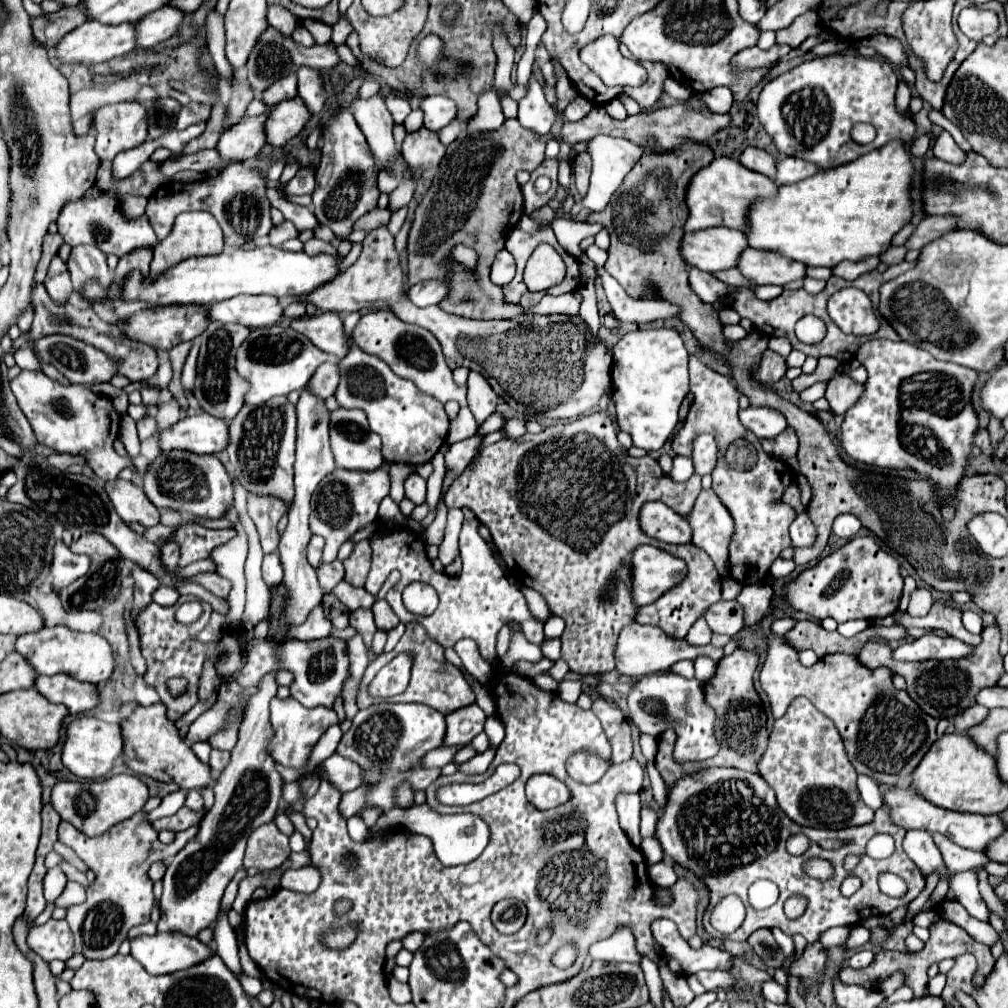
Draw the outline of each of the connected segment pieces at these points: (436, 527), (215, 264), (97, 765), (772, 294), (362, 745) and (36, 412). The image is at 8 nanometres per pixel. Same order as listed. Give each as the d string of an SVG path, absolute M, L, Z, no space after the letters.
M441 504L441 508L439 508L439 512L437 512L437 518L435 518L435 522L425 530L425 534L423 534L423 538L425 538L425 542L427 544L441 544L443 542L443 530L445 530L445 518L447 518L447 506L445 504Z
M265 246L265 248L253 248L253 250L235 250L233 254L189 258L169 268L155 282L151 282L149 278L141 278L139 272L131 272L121 290L117 286L103 290L101 284L87 282L85 296L87 298L109 296L109 298L121 298L121 300L141 300L141 302L147 302L149 306L169 306L169 304L211 306L213 302L229 300L239 294L271 294L277 298L287 298L287 296L299 298L331 282L341 272L339 264L341 264L339 254L307 256L305 252L285 252L281 248Z
M83 716L73 720L67 726L67 740L63 746L63 764L79 778L95 780L103 778L115 764L115 760L123 754L123 736L121 728L115 724L107 724L95 716Z
M757 286L757 288L753 288L753 294L761 300L773 300L781 294L781 288L777 288L777 286Z
M375 704L359 710L353 726L343 734L337 752L357 762L365 772L365 782L375 782L367 796L367 804L379 806L383 812L393 806L393 790L401 780L411 782L413 790L427 788L439 770L421 770L419 760L425 752L437 748L445 736L445 716L425 704Z
M21 370L21 374L11 380L11 390L17 398L19 408L27 416L37 442L55 448L57 452L83 454L87 464L93 468L93 472L105 482L115 480L123 468L131 466L129 458L121 458L113 450L113 440L111 440L113 408L109 400L91 392L89 386L71 384L65 388L49 380L43 372Z

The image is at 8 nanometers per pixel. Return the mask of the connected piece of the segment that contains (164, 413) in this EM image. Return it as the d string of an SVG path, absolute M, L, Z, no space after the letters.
M167 400L167 402L159 402L157 412L155 412L155 420L157 420L157 432L165 430L165 426L173 426L173 422L179 420L179 406L175 400Z

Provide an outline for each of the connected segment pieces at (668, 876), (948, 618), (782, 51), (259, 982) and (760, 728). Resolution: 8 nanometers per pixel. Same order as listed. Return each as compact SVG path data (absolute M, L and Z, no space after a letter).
M661 860L657 864L649 864L647 870L649 870L649 878L661 888L667 888L667 886L675 884L675 880L677 880L677 874L673 870L671 860Z
M935 602L925 618L913 618L907 612L901 612L899 624L903 628L925 628L925 630L941 628L941 630L947 630L953 638L959 638L963 642L969 642L973 646L981 644L979 636L965 630L965 626L961 622L961 610L947 606L947 604L941 604L941 602Z
M775 44L773 48L769 50L761 50L757 46L753 48L745 48L743 52L739 52L733 60L733 64L737 68L761 68L761 66L769 66L775 64L779 58L787 56L791 52L789 46L781 46L781 44Z
M241 976L239 978L243 990L249 994L249 996L257 996L261 990L263 990L263 978L249 978L249 976Z
M739 648L731 656L725 656L719 662L715 676L705 684L707 704L711 704L713 710L717 712L715 734L721 744L719 754L703 762L705 768L733 766L745 772L757 772L757 762L767 748L767 728L765 728L767 718L761 700L753 688L753 672L757 668L757 662L759 662L757 654Z

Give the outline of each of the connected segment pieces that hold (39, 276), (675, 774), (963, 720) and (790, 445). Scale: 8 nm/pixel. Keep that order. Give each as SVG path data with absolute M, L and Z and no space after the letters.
M47 234L47 236L45 236L45 240L43 240L43 254L41 254L41 260L39 260L37 272L35 272L35 282L43 282L43 280L45 280L49 262L51 262L51 258L59 252L61 246L63 246L61 234Z
M667 730L659 736L659 752L655 758L655 768L659 770L659 774L663 776L665 784L671 788L675 780L683 778L685 774L693 774L689 764L675 764L673 762L673 744L675 744L675 732Z
M975 704L975 706L967 708L963 714L955 716L955 730L957 732L967 732L969 728L985 722L987 716L989 716L989 708L981 706L981 704Z
M787 432L787 438L773 438L773 440L763 440L763 450L773 456L773 458L781 458L781 460L787 460L787 458L793 458L797 454L797 436L795 432Z

